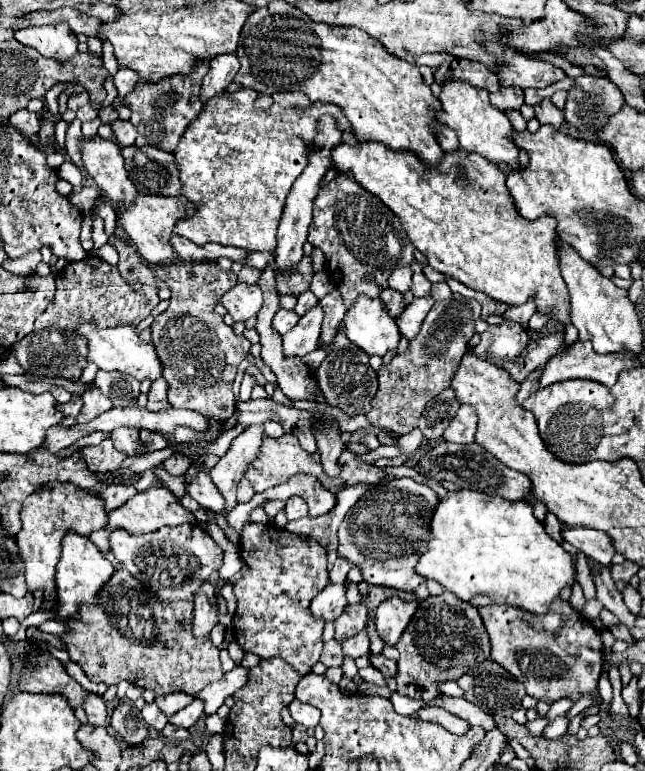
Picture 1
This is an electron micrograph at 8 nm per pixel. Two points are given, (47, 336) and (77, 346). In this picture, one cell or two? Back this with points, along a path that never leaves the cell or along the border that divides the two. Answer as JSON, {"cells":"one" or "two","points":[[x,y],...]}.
{"cells":"one","points":[[57,347]]}

